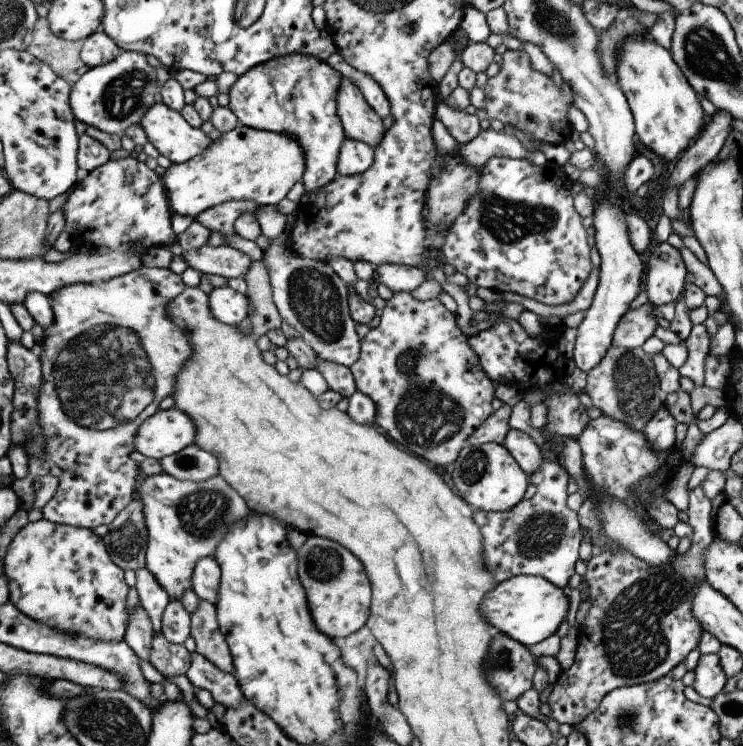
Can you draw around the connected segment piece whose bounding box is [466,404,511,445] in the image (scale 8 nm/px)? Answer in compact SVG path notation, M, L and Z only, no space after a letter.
M503 404L481 424L479 429L476 429L475 432L470 435L470 438L467 440L466 444L481 445L482 443L491 443L494 441L502 445L506 435L508 434L508 431L511 429L508 424L510 415L511 407L507 404Z

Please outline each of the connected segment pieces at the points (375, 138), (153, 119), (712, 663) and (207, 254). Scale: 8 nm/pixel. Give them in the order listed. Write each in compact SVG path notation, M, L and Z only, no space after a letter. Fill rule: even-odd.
M344 76L337 92L337 113L346 139L363 142L374 150L381 143L387 131L383 118L372 110L355 83Z
M162 101L152 103L139 124L159 154L176 164L203 153L212 142L206 133L192 128L179 112L168 108Z
M701 654L693 670L695 680L693 688L704 698L714 698L726 684L727 676L722 670L717 654Z
M208 244L194 250L183 250L182 258L199 274L218 275L226 280L244 278L251 266L248 255L228 245L213 247Z

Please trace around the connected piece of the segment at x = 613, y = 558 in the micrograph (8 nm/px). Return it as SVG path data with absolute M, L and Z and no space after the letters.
M699 485L689 491L688 524L694 528L690 549L685 554L676 553L673 559L659 565L648 564L632 553L616 551L595 552L586 562L589 598L592 600L590 613L580 628L577 650L573 666L563 672L552 685L548 703L552 708L550 717L559 724L570 724L574 727L594 712L600 701L614 689L649 683L670 674L671 670L684 663L686 656L698 646L703 628L693 615L693 598L699 585L707 580L704 556L707 547L712 544L716 534L711 527L711 500Z

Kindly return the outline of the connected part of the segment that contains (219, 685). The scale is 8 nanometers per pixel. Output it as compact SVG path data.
M198 651L191 654L190 666L185 675L196 690L208 690L215 702L226 709L235 709L246 700L235 676L219 669Z

